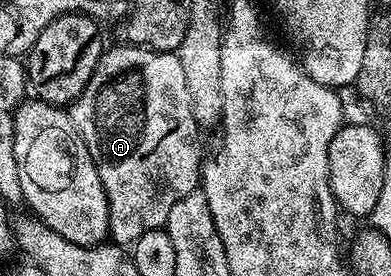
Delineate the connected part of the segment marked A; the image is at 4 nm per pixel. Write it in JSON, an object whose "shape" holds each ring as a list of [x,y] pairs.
{"shape":[[[120,45],[113,46],[110,50],[108,47],[102,53],[87,88],[83,88],[81,95],[68,107],[67,113],[73,119],[73,127],[79,132],[83,144],[87,144],[87,152],[99,172],[99,180],[105,189],[109,205],[109,238],[116,245],[129,248],[132,247],[135,240],[139,240],[139,236],[143,236],[143,232],[162,229],[167,224],[167,216],[171,216],[171,208],[175,208],[175,203],[183,200],[183,196],[187,196],[191,191],[198,189],[201,181],[203,153],[201,154],[201,146],[197,143],[199,127],[191,112],[191,95],[187,93],[187,79],[183,76],[183,64],[179,64],[177,53],[153,51],[149,50],[147,46]]]}

